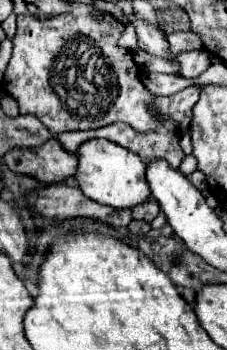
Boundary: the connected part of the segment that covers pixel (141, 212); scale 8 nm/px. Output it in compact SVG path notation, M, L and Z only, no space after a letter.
M152 197L132 209L132 217L134 219L144 219L144 221L152 221L158 213L160 213L160 207L158 207L158 203Z

